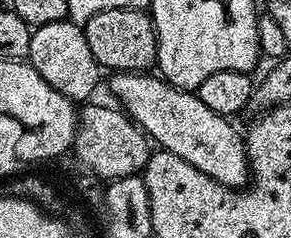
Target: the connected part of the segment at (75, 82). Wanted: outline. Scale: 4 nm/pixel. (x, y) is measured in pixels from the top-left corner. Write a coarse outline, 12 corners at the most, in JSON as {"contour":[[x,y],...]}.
{"contour":[[80,24],[36,26],[26,58],[76,103],[99,83]]}

